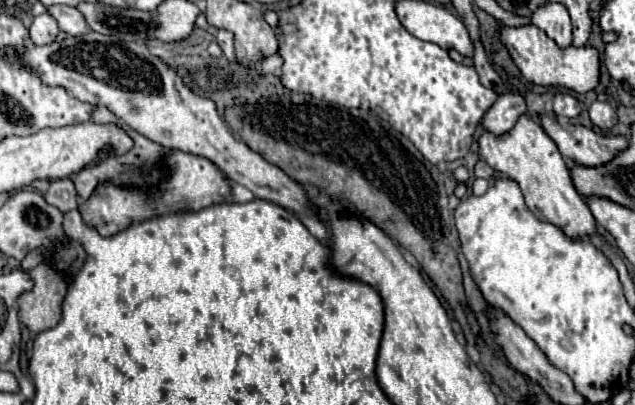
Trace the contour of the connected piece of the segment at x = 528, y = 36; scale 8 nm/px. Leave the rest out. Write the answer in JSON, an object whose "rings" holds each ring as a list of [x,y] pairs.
{"rings":[[[500,24],[500,42],[510,52],[514,64],[518,66],[520,74],[538,86],[560,86],[578,94],[584,94],[588,90],[594,90],[600,80],[600,54],[596,48],[558,48],[554,40],[550,40],[542,30],[538,30],[534,24],[526,26],[502,26]]]}

